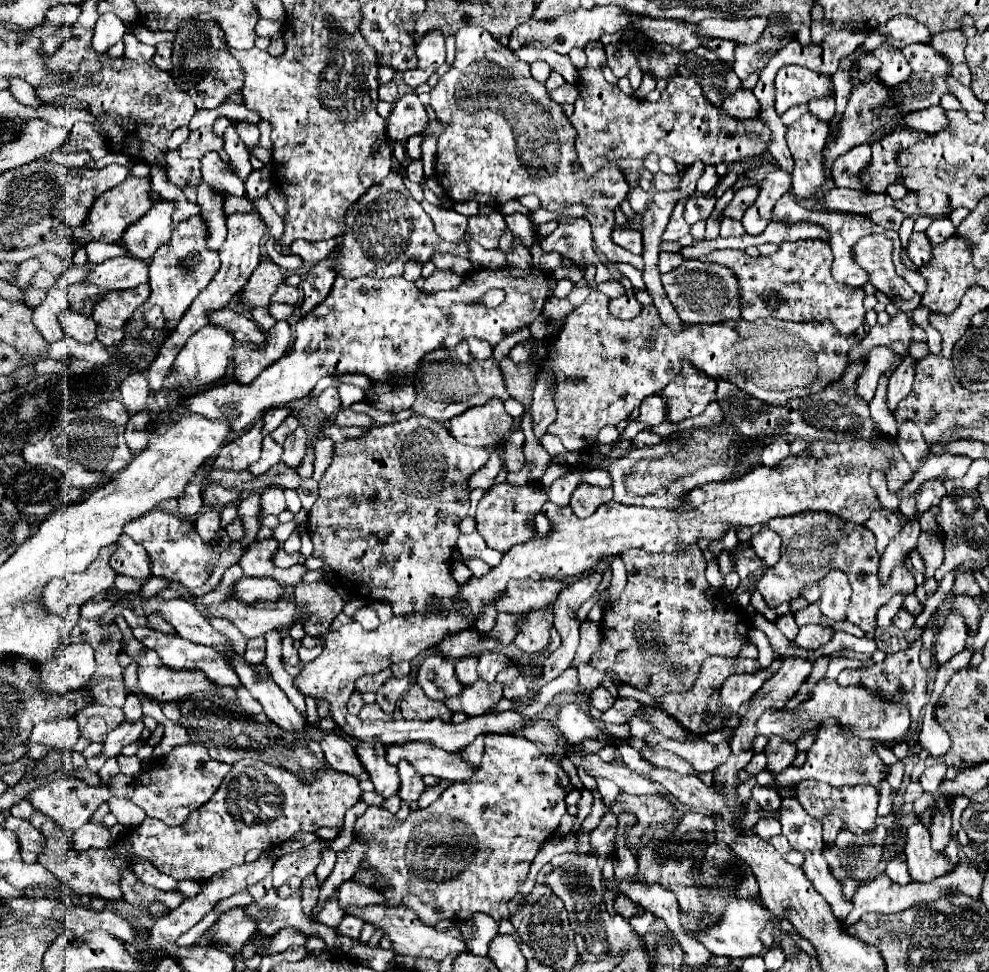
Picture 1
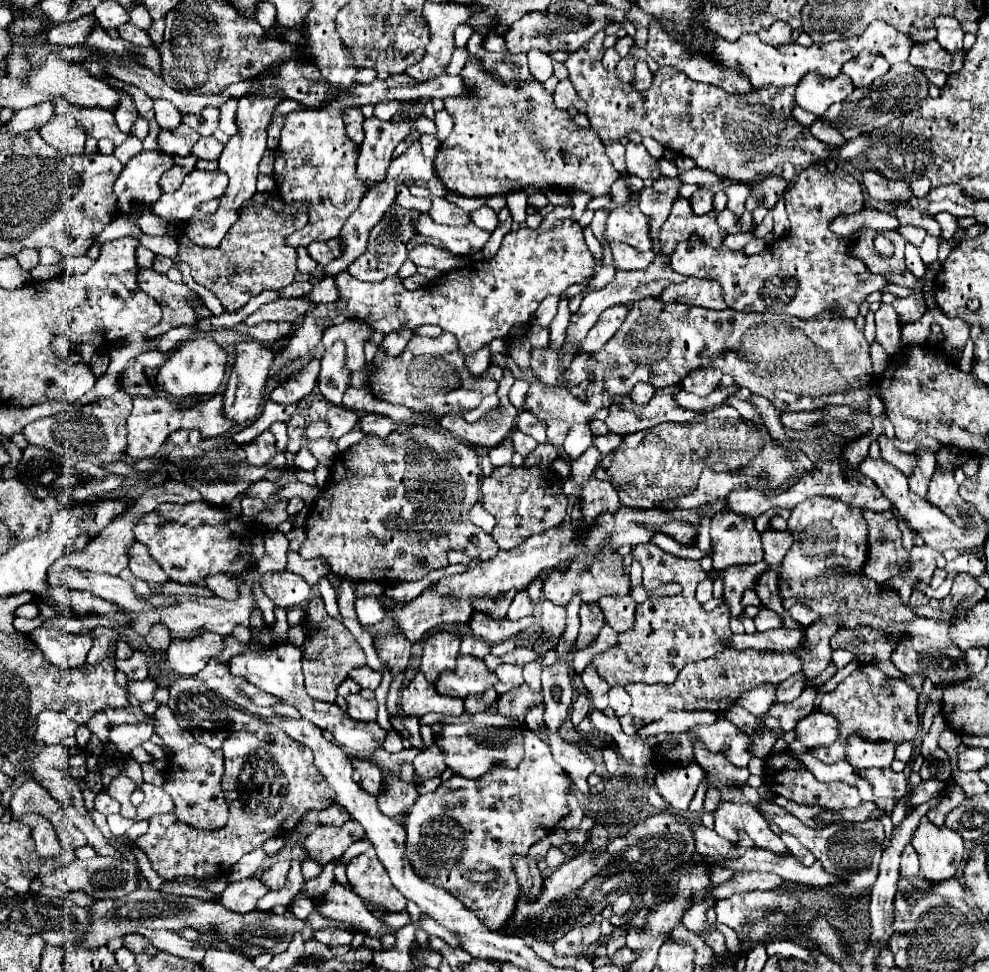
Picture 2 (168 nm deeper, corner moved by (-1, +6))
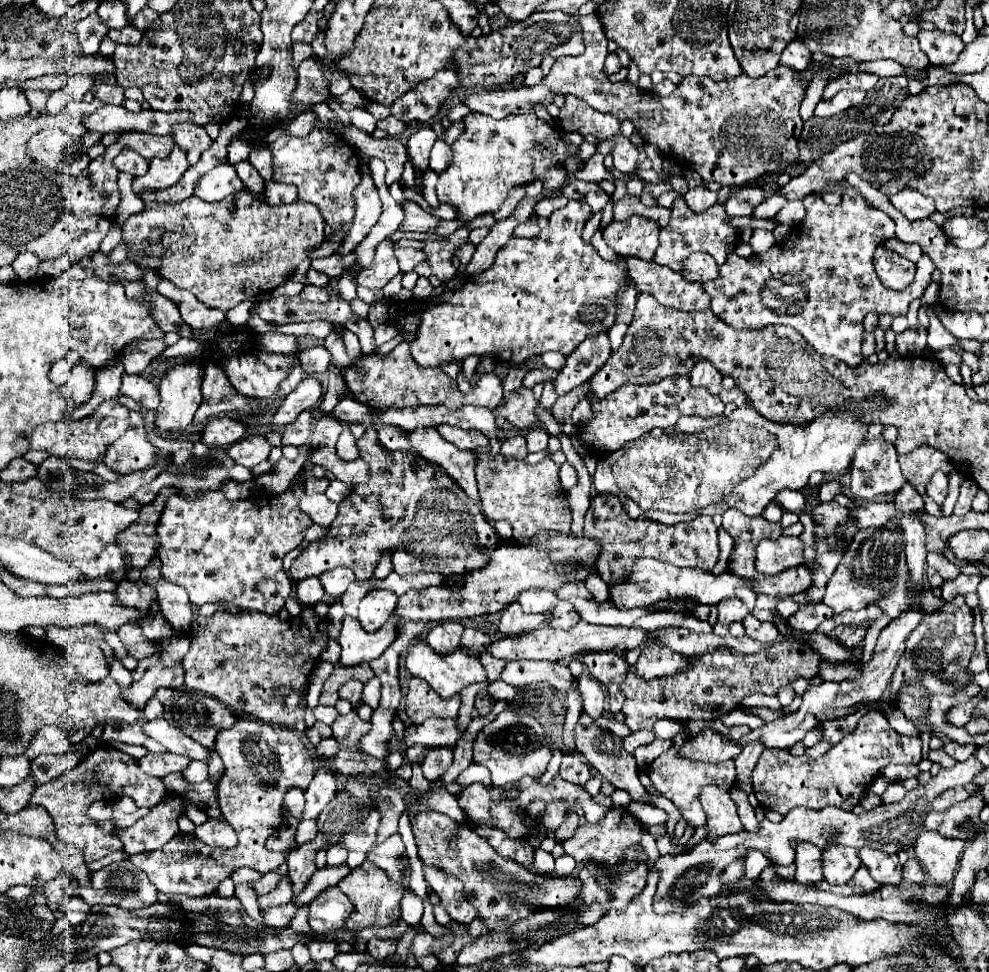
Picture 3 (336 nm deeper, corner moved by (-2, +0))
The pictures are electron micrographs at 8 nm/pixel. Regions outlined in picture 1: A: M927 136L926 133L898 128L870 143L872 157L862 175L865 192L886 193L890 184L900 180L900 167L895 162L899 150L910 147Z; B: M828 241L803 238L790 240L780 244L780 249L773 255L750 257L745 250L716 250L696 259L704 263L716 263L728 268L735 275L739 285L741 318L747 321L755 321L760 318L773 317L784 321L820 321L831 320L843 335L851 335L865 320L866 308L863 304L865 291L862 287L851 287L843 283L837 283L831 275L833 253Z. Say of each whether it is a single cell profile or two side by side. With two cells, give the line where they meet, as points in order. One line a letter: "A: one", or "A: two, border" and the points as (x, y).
A: one
B: one

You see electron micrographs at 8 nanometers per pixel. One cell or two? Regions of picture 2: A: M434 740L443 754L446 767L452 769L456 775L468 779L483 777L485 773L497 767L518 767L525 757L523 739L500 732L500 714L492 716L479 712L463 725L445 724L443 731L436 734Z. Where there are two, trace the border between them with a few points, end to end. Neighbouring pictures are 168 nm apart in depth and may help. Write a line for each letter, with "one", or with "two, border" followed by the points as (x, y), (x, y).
A: one

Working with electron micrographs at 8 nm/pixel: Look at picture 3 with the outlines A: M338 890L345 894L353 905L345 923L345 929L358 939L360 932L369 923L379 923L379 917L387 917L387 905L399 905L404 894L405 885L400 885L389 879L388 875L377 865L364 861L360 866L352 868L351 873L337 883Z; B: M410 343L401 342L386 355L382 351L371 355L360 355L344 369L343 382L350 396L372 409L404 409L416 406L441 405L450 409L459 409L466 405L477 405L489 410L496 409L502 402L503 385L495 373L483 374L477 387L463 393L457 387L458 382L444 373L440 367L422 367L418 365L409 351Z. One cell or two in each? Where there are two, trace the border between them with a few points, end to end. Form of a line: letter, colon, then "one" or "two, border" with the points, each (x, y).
A: one
B: one

